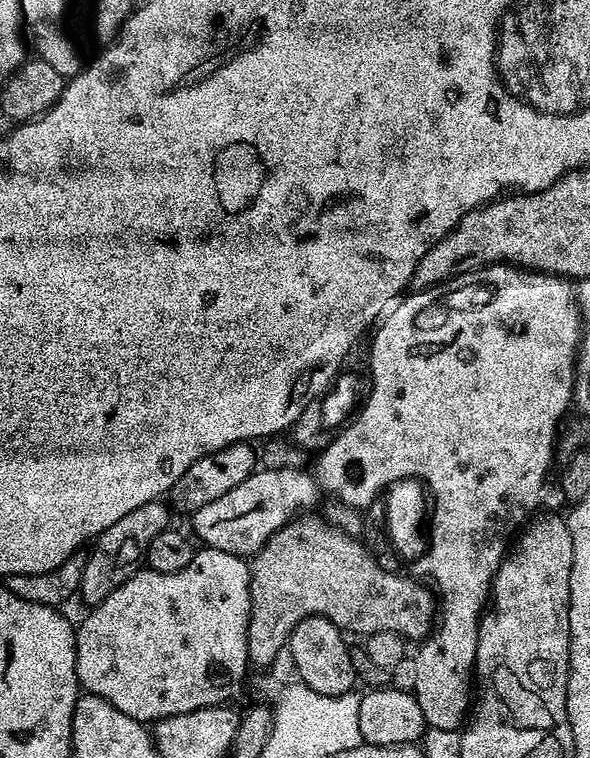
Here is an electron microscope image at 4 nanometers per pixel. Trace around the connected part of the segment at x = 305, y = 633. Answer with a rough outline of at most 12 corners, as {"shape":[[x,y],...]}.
{"shape":[[311,616],[288,639],[299,683],[341,696],[357,683],[350,644]]}

